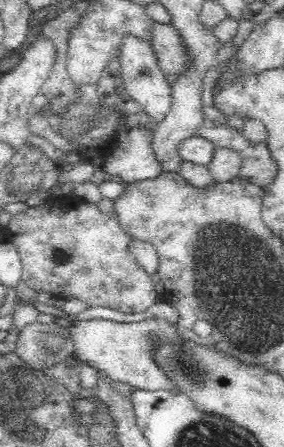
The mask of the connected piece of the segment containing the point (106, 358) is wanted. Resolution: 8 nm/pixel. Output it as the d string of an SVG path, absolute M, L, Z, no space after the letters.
M157 318L131 323L108 319L84 319L74 322L68 328L77 357L95 366L105 376L129 382L130 385L141 385L144 390L176 390L170 384L170 380L162 375L162 371L154 364L154 360L150 359L150 352L146 349L146 340L142 340L142 333L150 329L161 329L165 337L173 336L177 330L170 323Z

